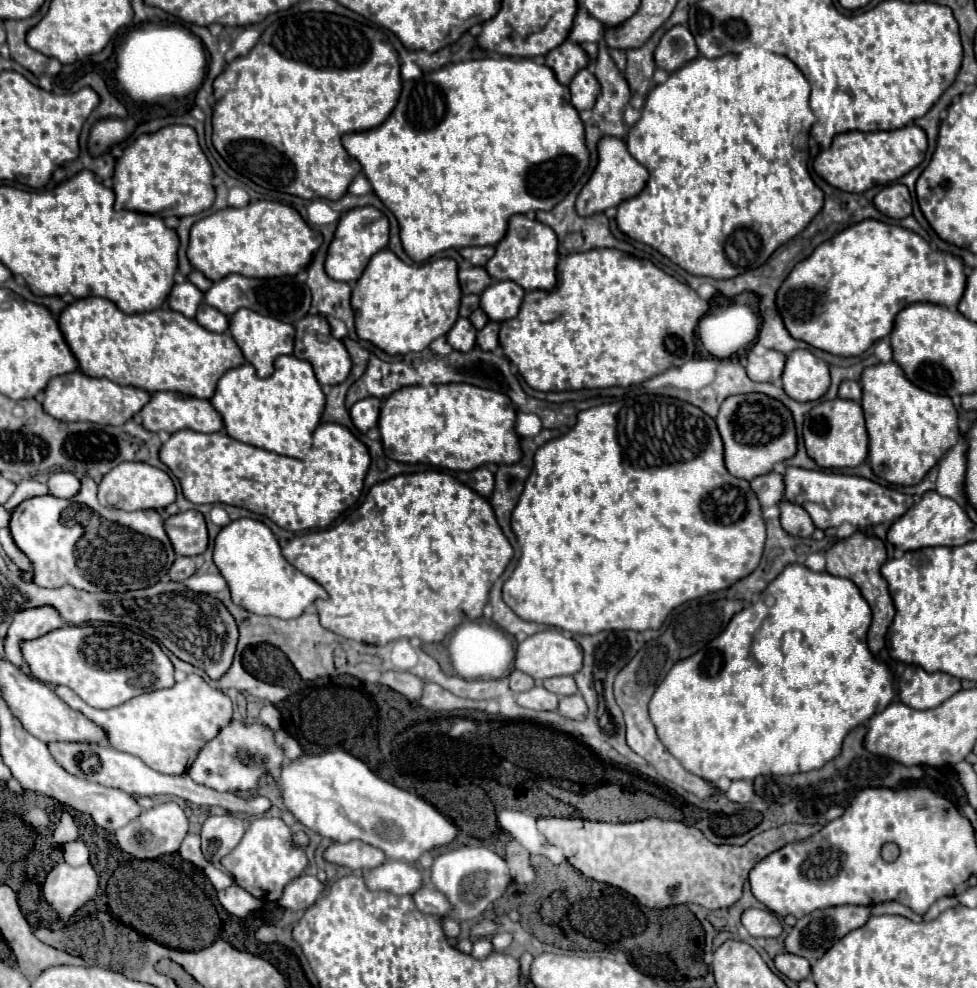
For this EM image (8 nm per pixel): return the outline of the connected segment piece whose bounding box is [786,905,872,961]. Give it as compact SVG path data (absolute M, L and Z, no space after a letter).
M838 905L838 907L828 907L828 909L818 909L802 919L796 921L796 925L792 927L788 939L786 939L786 951L806 957L808 961L816 961L820 959L838 939L842 939L844 935L848 935L850 931L866 925L866 921L872 915L872 907L866 905Z

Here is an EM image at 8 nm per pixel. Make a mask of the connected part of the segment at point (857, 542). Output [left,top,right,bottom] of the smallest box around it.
[826,531,894,655]

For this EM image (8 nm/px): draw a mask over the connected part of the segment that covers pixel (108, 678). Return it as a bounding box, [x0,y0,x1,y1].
[20,625,174,709]

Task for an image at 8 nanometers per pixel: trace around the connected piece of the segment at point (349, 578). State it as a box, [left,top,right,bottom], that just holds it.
[282,471,514,645]

